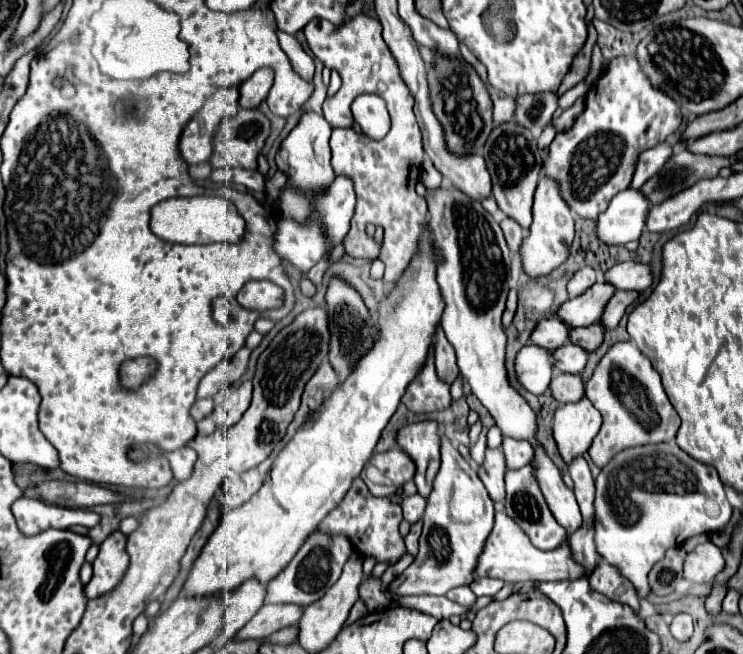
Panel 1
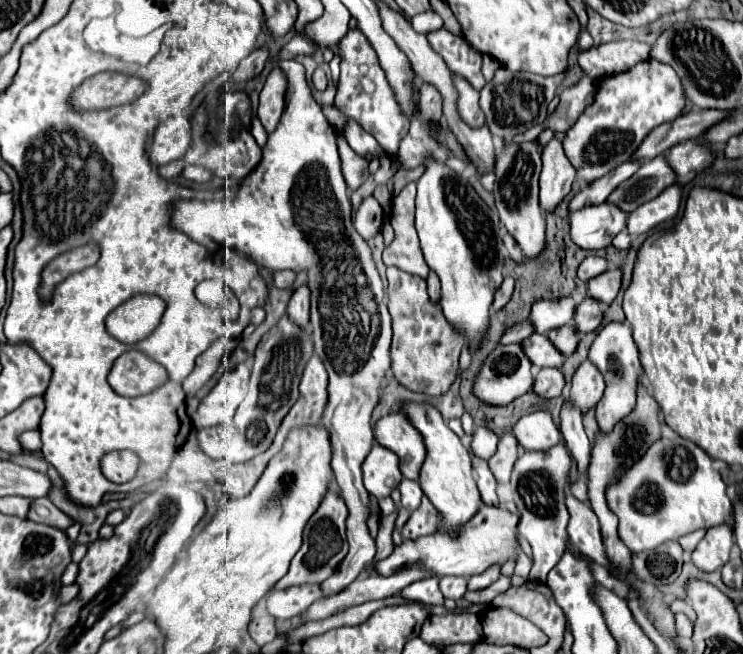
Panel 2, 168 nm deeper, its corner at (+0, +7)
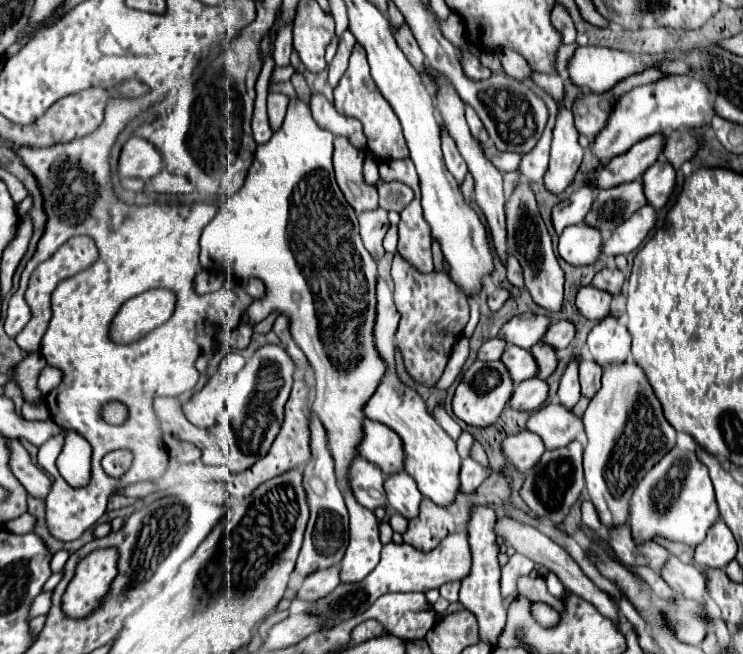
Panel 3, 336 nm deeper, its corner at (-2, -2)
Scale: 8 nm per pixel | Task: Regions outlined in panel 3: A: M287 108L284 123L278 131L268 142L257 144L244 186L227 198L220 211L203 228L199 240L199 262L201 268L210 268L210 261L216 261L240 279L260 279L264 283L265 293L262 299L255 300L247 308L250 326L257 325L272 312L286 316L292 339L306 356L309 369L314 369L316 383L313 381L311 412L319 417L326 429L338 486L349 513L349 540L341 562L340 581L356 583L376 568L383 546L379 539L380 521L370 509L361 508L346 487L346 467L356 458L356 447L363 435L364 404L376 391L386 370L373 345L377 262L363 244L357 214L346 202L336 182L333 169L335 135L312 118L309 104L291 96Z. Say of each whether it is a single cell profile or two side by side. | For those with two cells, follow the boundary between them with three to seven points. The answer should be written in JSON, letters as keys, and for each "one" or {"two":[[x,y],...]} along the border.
{"A":"one"}

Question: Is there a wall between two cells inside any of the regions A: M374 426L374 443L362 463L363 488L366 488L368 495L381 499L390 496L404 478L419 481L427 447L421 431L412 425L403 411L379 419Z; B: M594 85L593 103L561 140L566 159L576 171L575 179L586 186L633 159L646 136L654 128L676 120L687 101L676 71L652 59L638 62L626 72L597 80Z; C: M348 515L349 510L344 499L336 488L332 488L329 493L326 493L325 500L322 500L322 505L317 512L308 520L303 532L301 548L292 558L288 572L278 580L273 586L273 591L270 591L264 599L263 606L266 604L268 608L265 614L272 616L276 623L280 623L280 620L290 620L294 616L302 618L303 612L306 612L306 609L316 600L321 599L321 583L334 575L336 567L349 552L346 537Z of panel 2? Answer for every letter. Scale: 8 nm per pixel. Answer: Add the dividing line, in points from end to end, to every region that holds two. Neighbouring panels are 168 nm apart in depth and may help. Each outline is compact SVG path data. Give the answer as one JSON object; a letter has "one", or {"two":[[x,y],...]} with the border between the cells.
{"A":{"two":[[374,442],[390,449],[397,456],[399,468],[404,477]]},"B":"one","C":{"two":[[320,584],[303,584],[288,587],[285,590],[273,591]]}}

